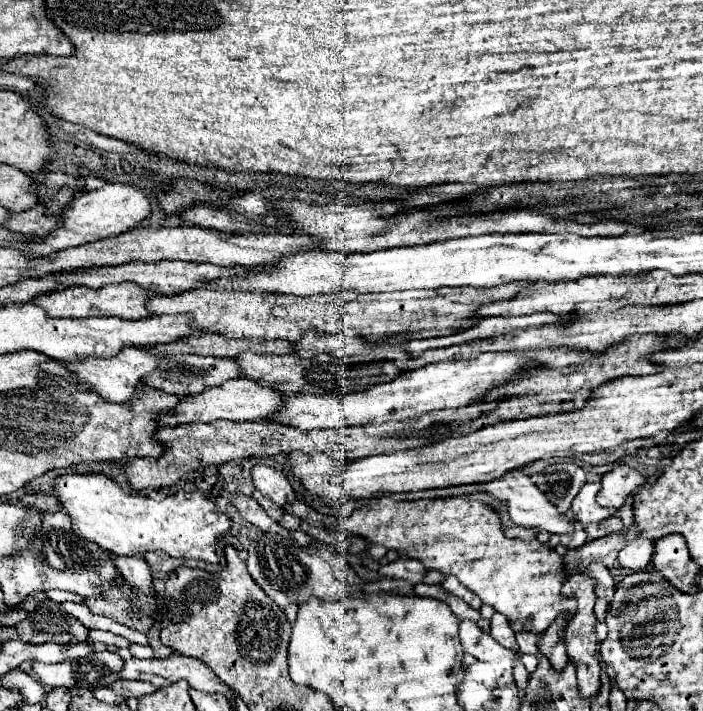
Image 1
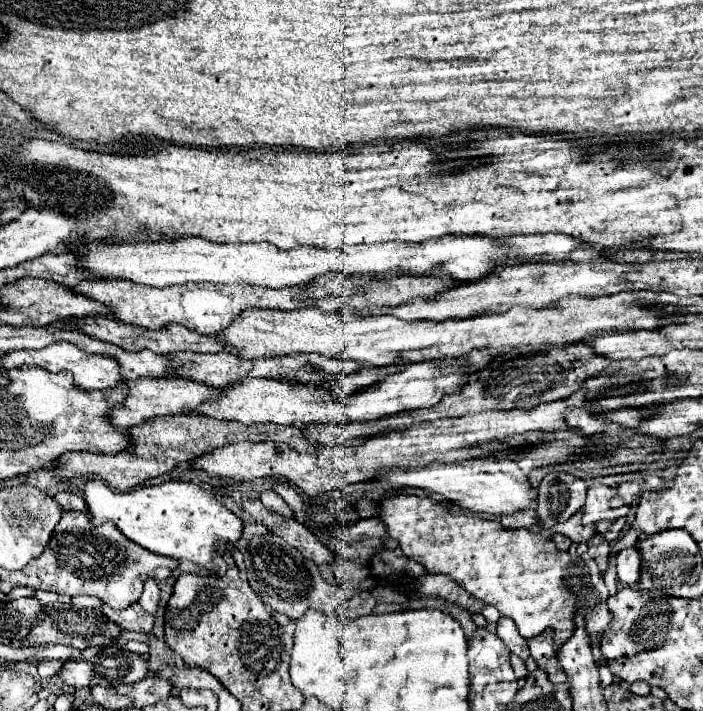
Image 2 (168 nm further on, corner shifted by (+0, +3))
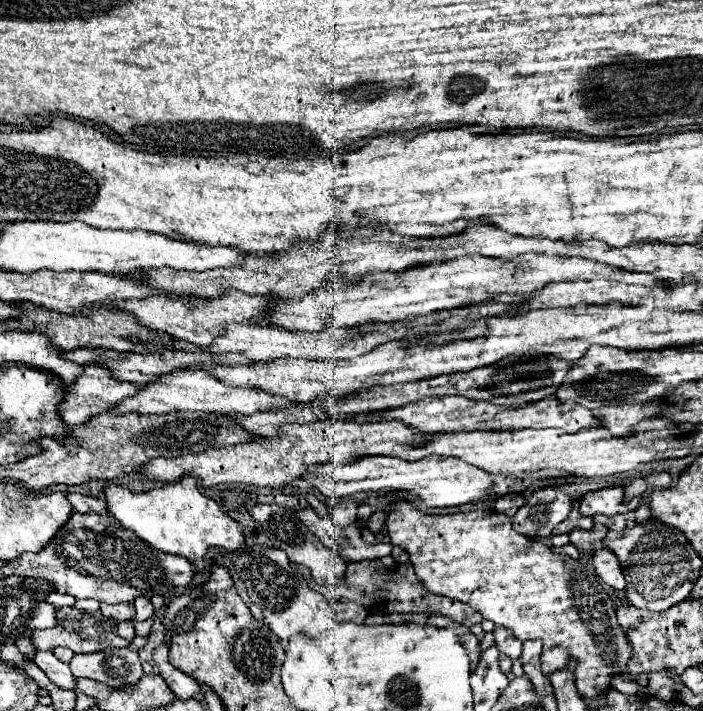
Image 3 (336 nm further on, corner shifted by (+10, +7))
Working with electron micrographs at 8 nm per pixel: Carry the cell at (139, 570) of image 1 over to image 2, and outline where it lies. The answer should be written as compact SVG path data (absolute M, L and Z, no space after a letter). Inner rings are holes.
M145 583L143 595L141 595L141 599L139 599L139 605L141 605L147 613L155 615L157 603L159 603L159 587L157 587L157 583Z

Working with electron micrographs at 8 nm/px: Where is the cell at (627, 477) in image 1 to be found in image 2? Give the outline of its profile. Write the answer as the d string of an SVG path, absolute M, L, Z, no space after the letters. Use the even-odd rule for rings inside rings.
M621 483L617 487L617 493L615 493L615 499L611 499L611 505L613 507L621 507L621 505L631 505L635 501L635 491L643 491L641 489L643 485L641 483Z

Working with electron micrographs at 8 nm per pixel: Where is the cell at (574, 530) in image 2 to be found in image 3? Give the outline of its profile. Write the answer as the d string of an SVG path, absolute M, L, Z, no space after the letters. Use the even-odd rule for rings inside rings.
M575 505L575 507L571 509L569 517L567 517L561 525L557 525L557 527L553 529L553 535L557 535L557 533L569 533L569 531L573 531L573 529L591 529L591 527L593 527L593 519L581 515L581 513L579 513L579 507Z

